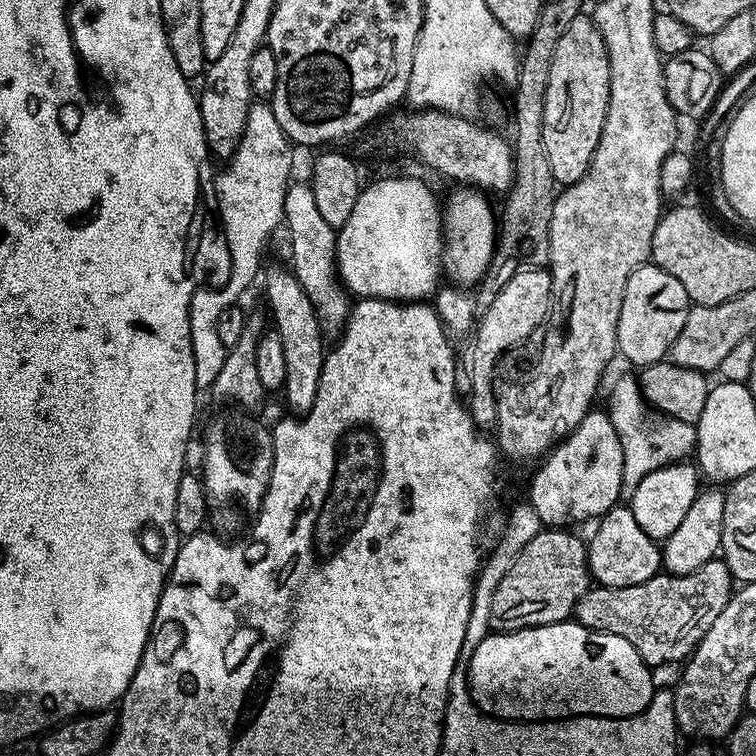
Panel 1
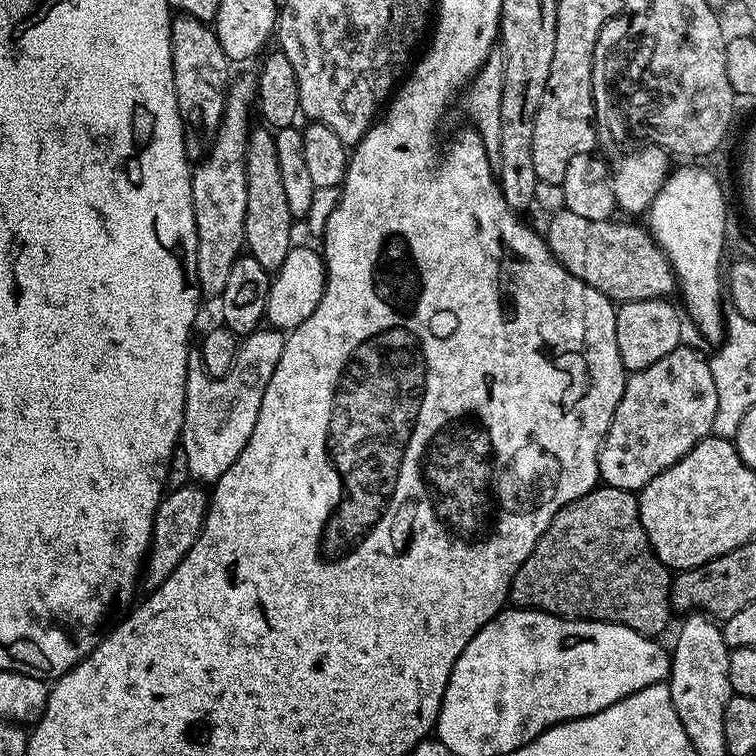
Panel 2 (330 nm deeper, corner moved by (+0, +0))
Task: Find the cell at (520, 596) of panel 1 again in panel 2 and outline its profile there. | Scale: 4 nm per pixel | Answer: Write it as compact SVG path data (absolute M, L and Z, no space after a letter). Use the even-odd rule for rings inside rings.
M597 486L582 498L562 506L562 510L558 510L558 514L554 514L550 526L546 526L542 538L538 538L534 550L526 558L526 562L522 562L522 566L514 574L510 600L517 608L534 608L537 612L548 612L551 616L562 616L574 620L601 620L607 624L621 624L622 626L630 626L630 630L638 630L638 634L656 638L661 635L659 632L667 626L668 619L674 616L674 609L672 607L673 579L673 573L654 554L654 550L646 538L646 530L642 530L640 501L637 493L627 492L621 488Z

